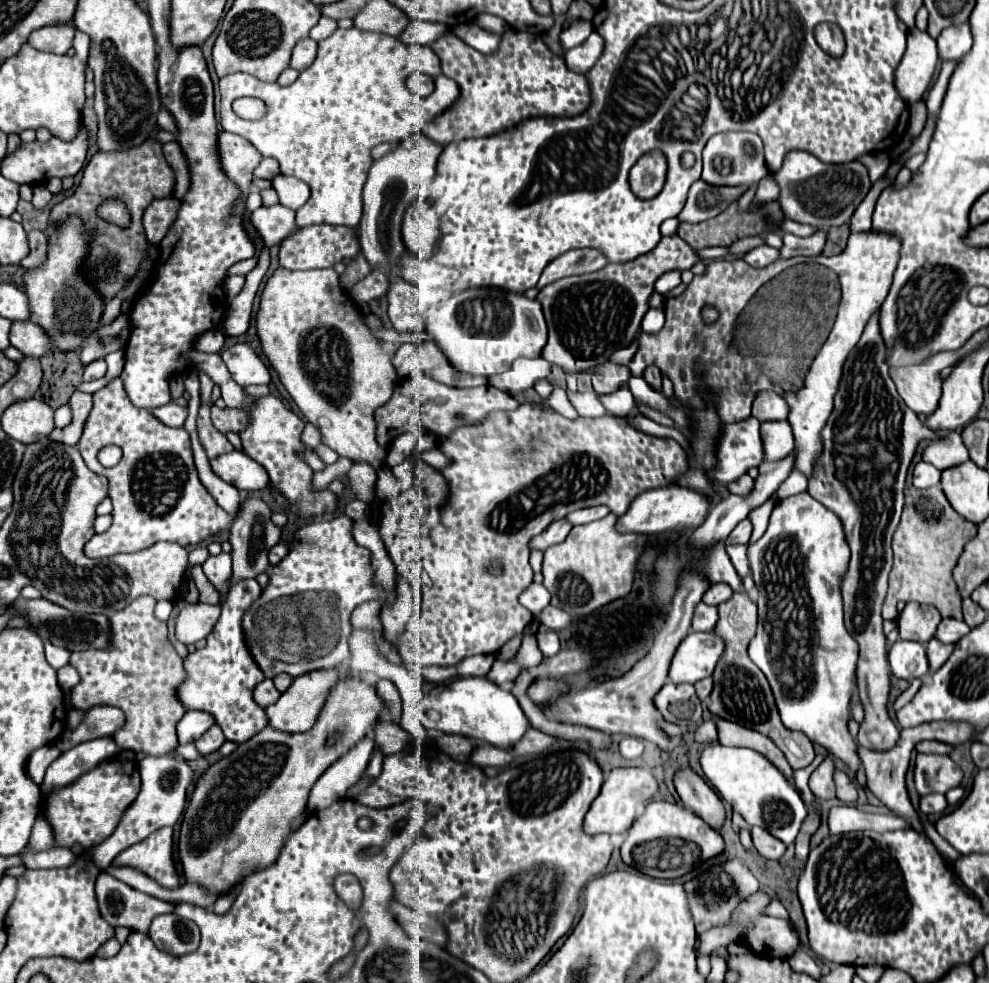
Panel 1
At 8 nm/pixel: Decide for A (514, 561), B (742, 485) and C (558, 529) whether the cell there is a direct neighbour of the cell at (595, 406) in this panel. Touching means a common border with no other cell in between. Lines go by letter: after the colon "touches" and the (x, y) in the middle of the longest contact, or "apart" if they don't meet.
A: touches (593, 417)
B: apart
C: apart

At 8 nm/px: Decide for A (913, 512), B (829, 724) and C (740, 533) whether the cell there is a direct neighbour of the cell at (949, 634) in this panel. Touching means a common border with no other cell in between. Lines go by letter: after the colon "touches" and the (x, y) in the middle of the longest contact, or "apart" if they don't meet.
A: touches (953, 617)
B: apart
C: apart

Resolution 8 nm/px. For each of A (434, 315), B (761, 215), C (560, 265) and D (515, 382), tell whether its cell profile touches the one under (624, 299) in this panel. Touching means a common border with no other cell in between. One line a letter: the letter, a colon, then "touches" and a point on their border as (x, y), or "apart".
A: touches (545, 324)
B: touches (686, 241)
C: touches (573, 275)
D: touches (546, 360)

